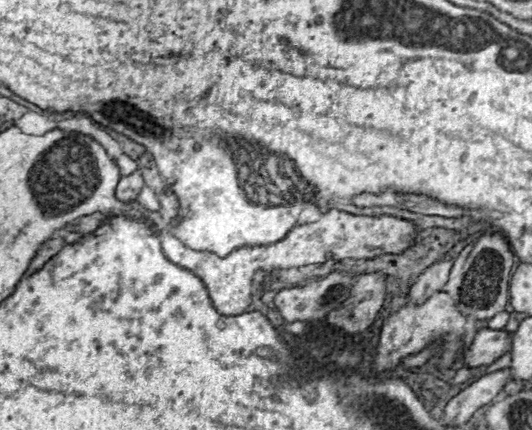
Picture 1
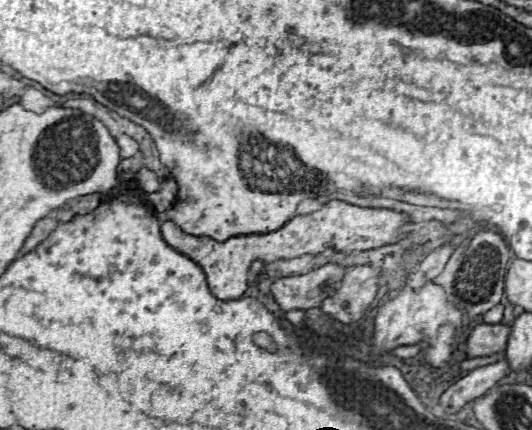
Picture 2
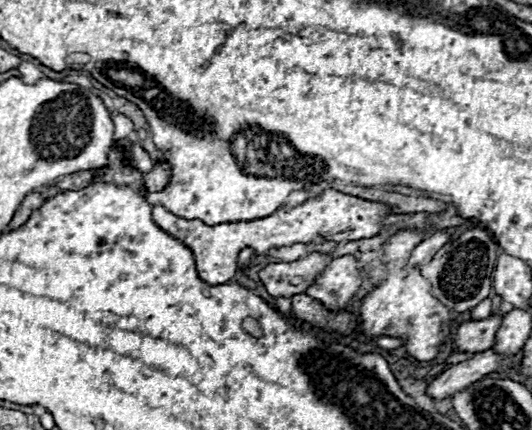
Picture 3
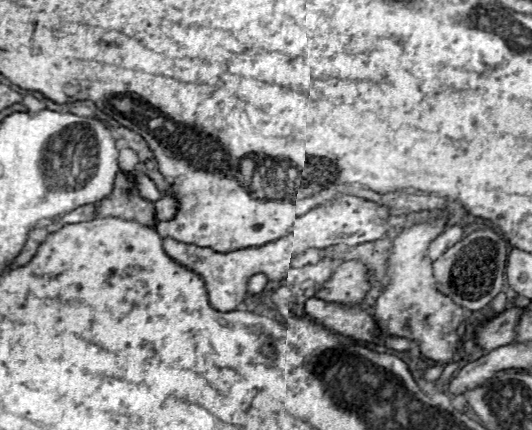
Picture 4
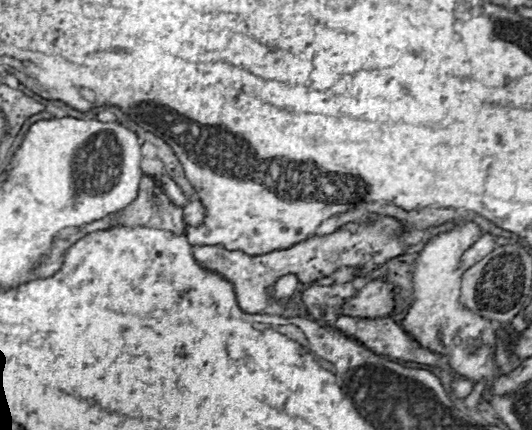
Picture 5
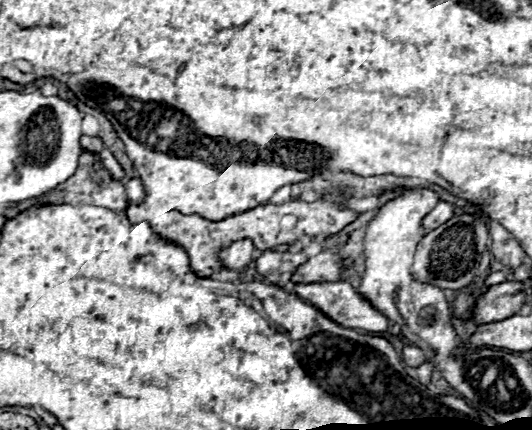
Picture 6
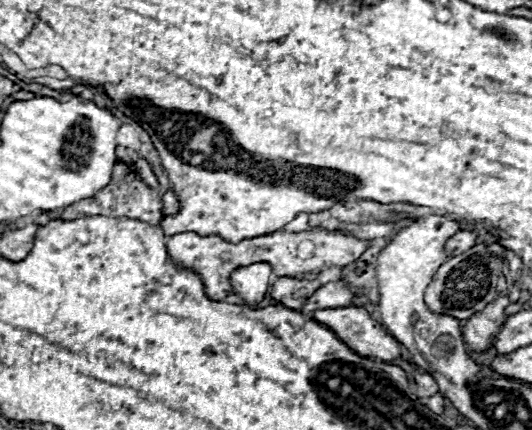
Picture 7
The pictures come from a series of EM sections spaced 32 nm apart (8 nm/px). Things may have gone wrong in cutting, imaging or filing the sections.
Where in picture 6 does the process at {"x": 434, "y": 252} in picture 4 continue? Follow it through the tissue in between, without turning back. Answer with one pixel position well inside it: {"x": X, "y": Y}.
{"x": 445, "y": 212}

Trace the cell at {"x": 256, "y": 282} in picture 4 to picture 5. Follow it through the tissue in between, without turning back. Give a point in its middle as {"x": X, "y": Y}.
{"x": 286, "y": 287}

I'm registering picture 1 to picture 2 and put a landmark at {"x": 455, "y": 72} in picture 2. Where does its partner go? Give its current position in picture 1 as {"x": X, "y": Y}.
{"x": 452, "y": 79}

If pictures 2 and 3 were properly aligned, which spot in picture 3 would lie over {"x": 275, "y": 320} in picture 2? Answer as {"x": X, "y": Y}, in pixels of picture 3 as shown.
{"x": 261, "y": 305}

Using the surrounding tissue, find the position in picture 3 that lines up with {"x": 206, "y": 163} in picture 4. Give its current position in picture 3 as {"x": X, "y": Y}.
{"x": 200, "y": 136}

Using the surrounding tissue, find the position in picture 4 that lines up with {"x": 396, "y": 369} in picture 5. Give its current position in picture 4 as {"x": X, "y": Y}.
{"x": 364, "y": 353}

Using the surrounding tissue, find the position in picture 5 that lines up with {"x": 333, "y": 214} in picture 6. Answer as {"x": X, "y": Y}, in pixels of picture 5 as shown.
{"x": 378, "y": 247}

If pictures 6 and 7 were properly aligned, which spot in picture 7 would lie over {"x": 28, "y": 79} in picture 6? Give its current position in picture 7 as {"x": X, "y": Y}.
{"x": 65, "y": 88}

